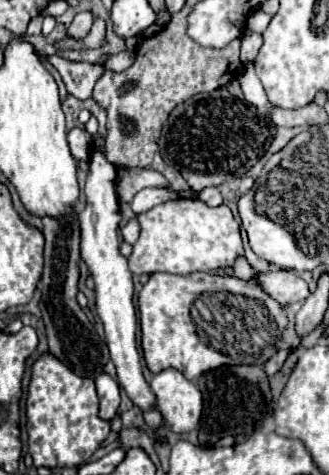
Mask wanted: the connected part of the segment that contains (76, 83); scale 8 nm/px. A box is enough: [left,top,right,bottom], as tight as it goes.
[39,53,105,99]

